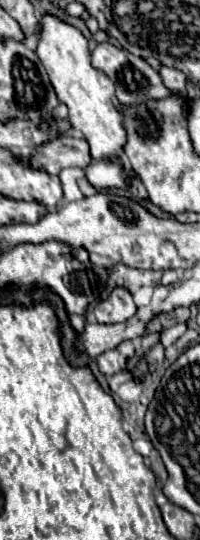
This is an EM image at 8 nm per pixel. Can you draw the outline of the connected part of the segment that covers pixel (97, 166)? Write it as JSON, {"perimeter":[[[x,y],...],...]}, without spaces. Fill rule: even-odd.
{"perimeter":[[[92,163],[86,167],[86,179],[96,187],[128,187],[126,185],[126,175],[134,175],[134,171],[130,167],[122,169],[122,165],[118,163]]]}

